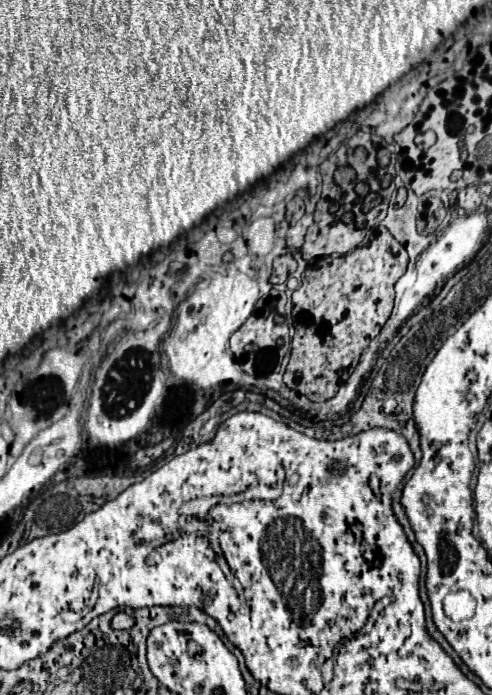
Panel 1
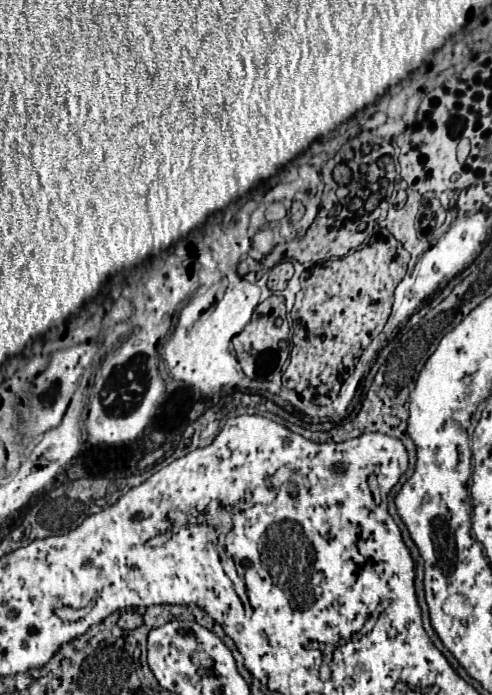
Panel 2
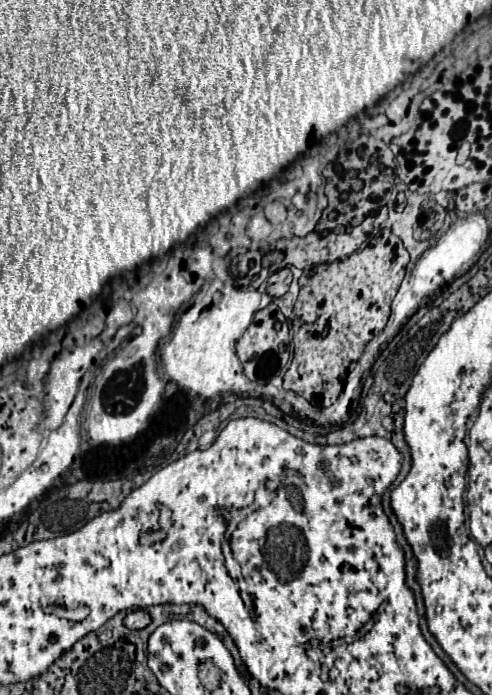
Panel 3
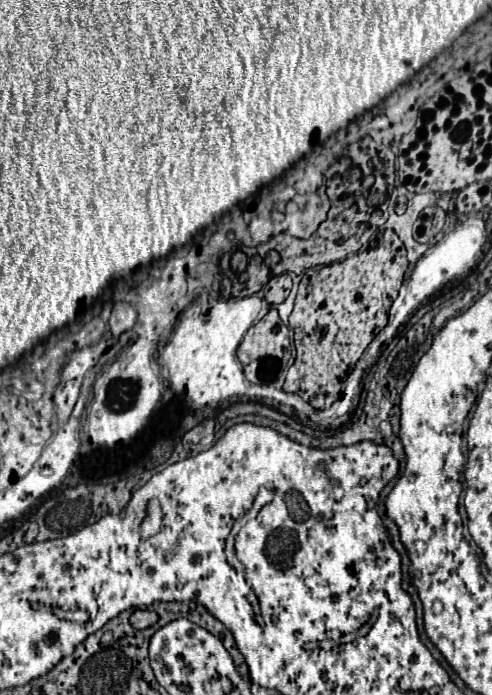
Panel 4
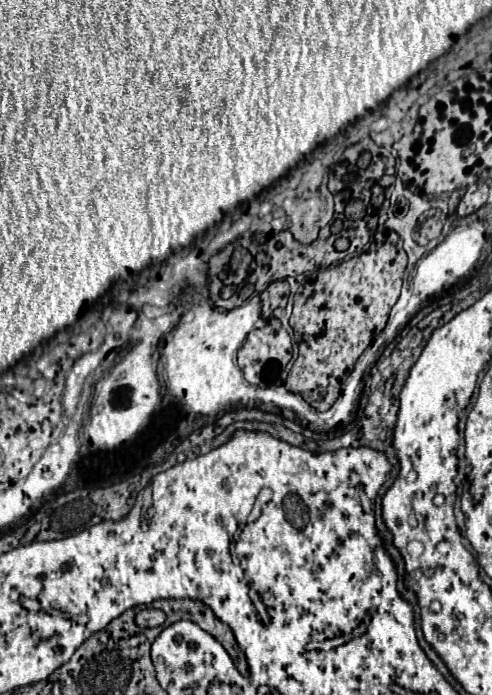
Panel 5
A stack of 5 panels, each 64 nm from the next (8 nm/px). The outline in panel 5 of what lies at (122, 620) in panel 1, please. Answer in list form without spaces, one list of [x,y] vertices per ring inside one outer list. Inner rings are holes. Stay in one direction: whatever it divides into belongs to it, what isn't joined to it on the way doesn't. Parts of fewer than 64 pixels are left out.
[[[144,608],[136,614],[136,624],[140,628],[152,628],[152,626],[160,626],[164,622],[164,612],[156,610],[156,608]]]

